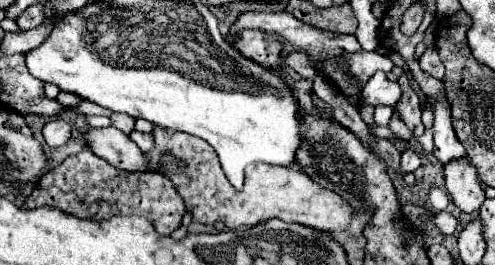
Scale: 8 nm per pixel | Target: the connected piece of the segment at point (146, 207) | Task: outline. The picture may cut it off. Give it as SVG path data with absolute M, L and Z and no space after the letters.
M83 150L65 158L57 168L47 172L25 200L25 208L53 206L79 218L107 220L115 214L139 214L151 220L161 236L169 236L181 226L185 204L175 186L159 172L127 172L97 158L91 150Z

